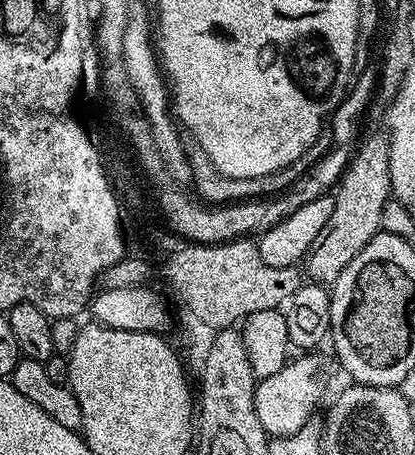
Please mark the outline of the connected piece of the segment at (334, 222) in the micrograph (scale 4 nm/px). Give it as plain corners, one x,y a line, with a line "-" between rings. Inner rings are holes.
380,133
365,139
358,144
351,162
346,164
344,171
347,172
340,177
339,188
333,191
333,217
329,217
325,229
317,233
317,241
305,256
305,264
316,275
312,275
316,280
334,282
341,269
345,269
345,265
349,265
349,261
353,261
353,257
357,257
357,253
361,253
365,245
369,245
373,236
380,232
381,209
392,198
388,136

